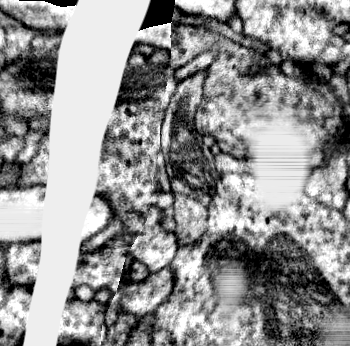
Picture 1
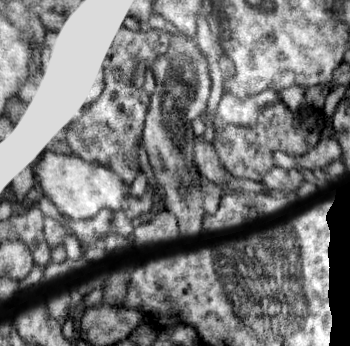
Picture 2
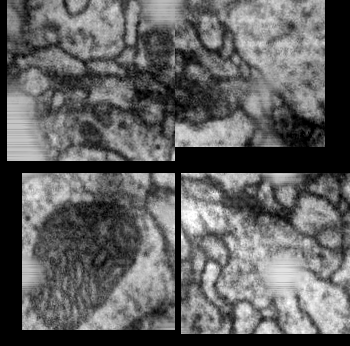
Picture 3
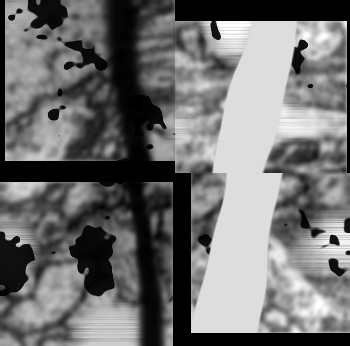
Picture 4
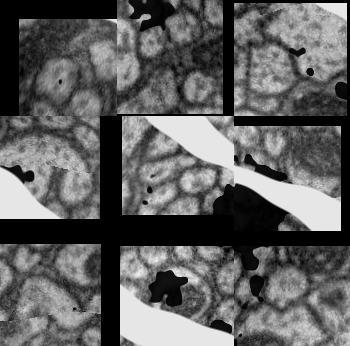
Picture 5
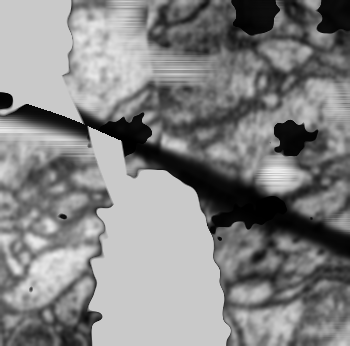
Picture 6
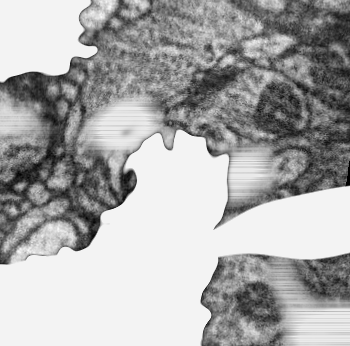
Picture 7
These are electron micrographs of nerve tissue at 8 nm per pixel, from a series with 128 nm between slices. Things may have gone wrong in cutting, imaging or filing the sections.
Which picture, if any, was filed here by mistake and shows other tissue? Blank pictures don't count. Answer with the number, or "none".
5

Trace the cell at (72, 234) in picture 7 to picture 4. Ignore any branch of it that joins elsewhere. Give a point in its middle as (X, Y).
(61, 282)

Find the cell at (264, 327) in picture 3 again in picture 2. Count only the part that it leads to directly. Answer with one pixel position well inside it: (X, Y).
(34, 326)

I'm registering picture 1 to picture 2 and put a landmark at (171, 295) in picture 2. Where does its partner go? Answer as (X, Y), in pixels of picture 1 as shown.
(204, 324)

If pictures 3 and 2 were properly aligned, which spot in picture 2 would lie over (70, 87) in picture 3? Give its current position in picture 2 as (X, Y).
(275, 124)

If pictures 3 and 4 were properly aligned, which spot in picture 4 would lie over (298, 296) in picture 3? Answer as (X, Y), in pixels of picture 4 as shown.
(72, 295)

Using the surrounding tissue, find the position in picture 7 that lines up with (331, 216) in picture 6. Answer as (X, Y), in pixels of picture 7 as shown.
(266, 196)

